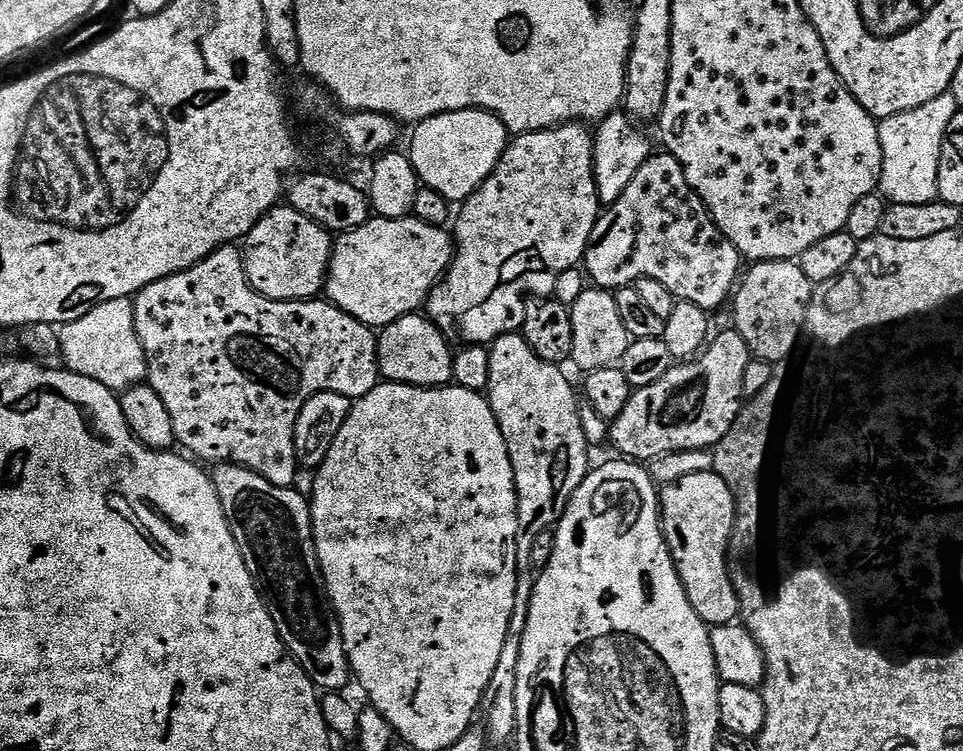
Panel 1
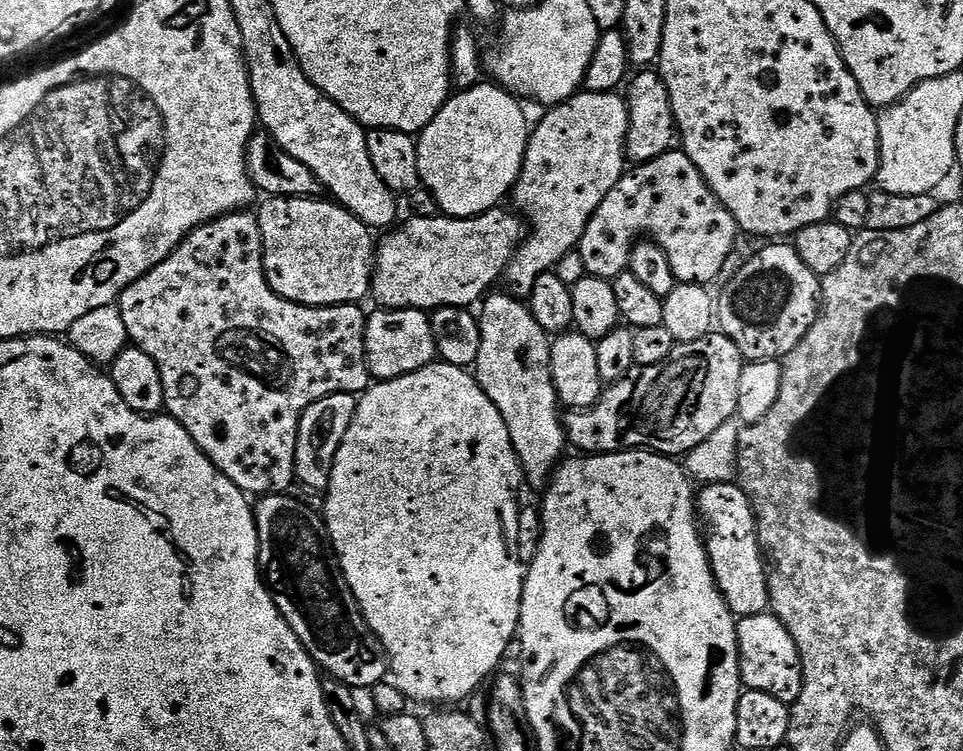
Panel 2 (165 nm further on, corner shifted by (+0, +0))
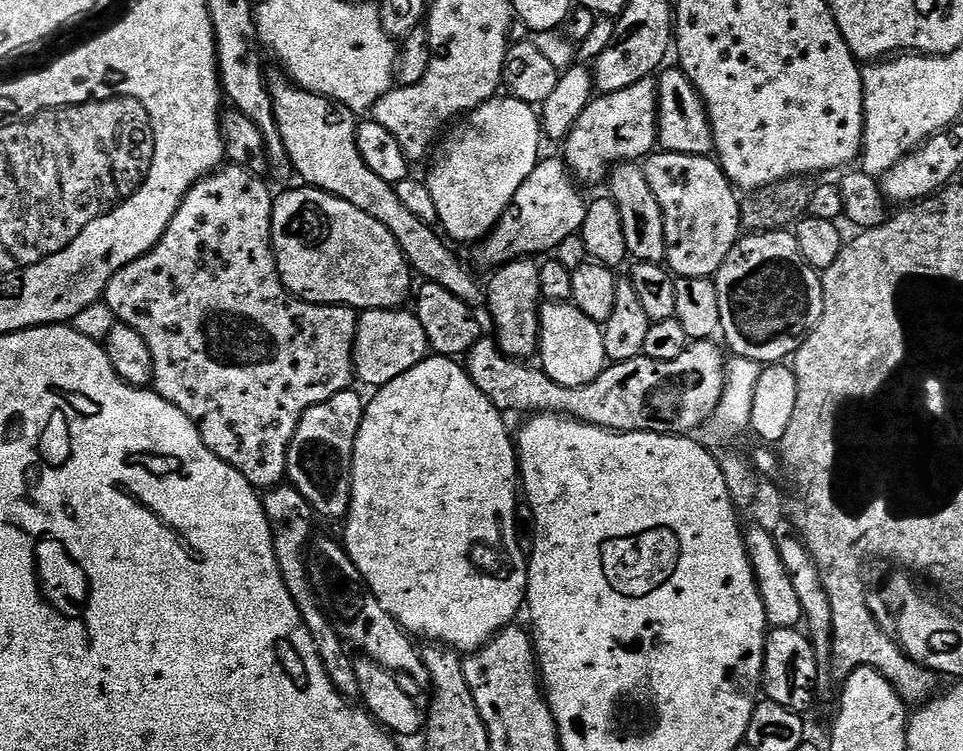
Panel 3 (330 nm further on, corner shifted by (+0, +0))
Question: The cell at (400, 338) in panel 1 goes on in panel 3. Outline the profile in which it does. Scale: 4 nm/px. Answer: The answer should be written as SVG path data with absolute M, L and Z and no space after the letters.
M369 308L359 313L356 322L356 341L352 351L352 366L355 379L359 383L361 380L362 383L369 384L372 390L379 390L385 384L394 382L394 378L406 374L429 355L430 349L422 323L420 323L415 311L404 311L400 308Z

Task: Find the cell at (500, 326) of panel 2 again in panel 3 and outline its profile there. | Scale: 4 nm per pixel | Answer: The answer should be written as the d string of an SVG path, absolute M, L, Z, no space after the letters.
M532 258L515 260L500 265L491 275L492 281L486 284L486 309L496 327L494 339L504 355L527 361L537 355L540 346L540 264Z

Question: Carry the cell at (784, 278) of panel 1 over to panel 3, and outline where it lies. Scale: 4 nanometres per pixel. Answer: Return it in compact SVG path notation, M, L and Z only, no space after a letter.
M791 231L745 235L736 241L714 279L718 290L719 335L724 336L730 350L728 352L733 357L753 360L761 366L787 361L795 357L808 333L820 321L824 309L824 281L821 273L802 258L798 242Z

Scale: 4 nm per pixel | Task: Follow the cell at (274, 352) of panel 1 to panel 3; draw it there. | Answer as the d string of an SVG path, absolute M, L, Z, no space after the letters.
M224 166L210 176L198 181L186 194L178 214L170 222L166 234L142 258L130 262L122 270L114 274L108 283L106 303L116 315L117 321L142 334L146 338L146 346L150 346L152 355L152 374L154 391L164 400L170 401L186 418L190 418L200 431L202 442L222 462L234 466L241 472L252 487L257 490L275 488L288 475L288 447L298 430L298 422L314 406L334 398L334 394L347 392L354 384L354 369L352 366L352 351L356 341L357 313L353 309L335 304L308 304L305 300L297 300L288 295L284 285L276 274L276 259L272 253L272 202L274 192L263 184L259 175L253 174L247 168Z

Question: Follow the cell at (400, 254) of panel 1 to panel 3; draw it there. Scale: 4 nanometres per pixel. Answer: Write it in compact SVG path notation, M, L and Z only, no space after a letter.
M541 159L534 174L530 174L530 178L518 186L518 194L514 194L510 206L495 228L479 241L475 249L477 258L489 264L489 269L495 270L515 260L540 258L555 253L557 246L566 242L566 238L577 235L586 222L588 204L579 190L577 181L570 175L563 159Z

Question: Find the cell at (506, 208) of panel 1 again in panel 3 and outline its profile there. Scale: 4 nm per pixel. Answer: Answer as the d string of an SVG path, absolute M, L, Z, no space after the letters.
M649 78L638 82L634 86L626 86L626 90L605 92L591 99L589 104L585 106L585 109L582 110L581 116L578 118L576 124L569 130L568 135L562 141L562 147L564 147L562 159L567 164L569 173L581 185L603 185L616 165L636 162L641 158L647 158L653 155L657 144L656 80Z

